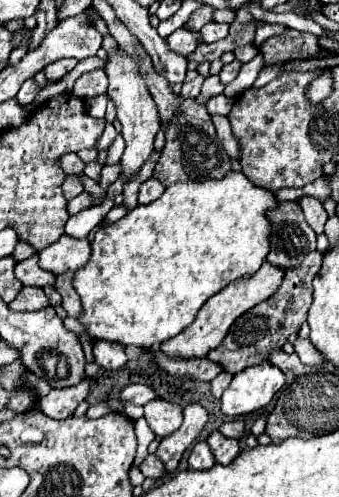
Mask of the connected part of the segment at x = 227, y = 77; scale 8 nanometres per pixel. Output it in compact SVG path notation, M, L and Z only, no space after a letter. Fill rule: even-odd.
M232 61L232 63L228 63L228 65L224 65L222 67L222 71L220 71L220 81L226 85L226 83L230 83L230 81L234 81L236 77L238 77L238 73L240 73L240 67L242 67L242 63L240 61Z

